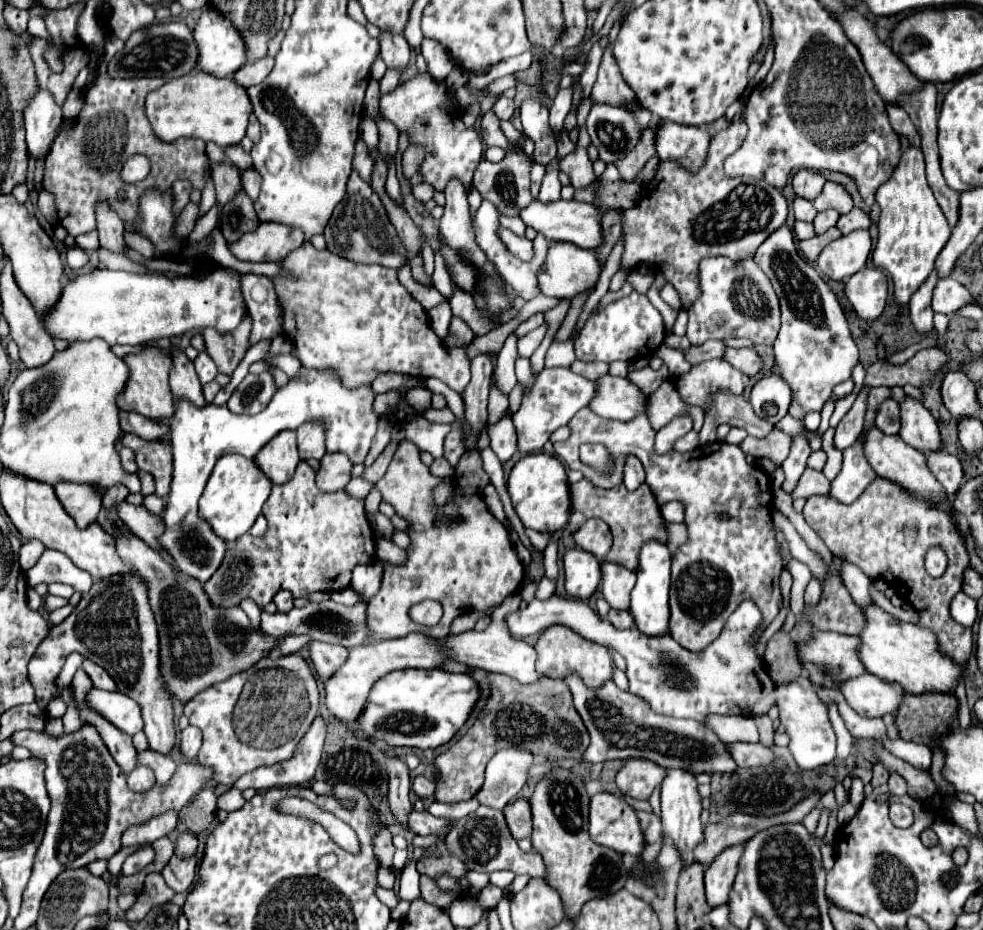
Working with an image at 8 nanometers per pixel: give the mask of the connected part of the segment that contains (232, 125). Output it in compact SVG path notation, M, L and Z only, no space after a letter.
M191 71L179 79L167 81L145 99L145 117L149 119L153 133L165 143L191 137L205 143L213 141L221 147L237 145L245 137L247 119L251 113L253 107L243 87L233 83L229 77L219 79L201 71Z

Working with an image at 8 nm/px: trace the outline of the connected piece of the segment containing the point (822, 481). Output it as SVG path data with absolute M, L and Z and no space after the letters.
M809 467L803 473L803 481L797 483L793 491L793 499L797 497L811 497L811 495L829 495L831 481L827 481L821 471L811 471Z

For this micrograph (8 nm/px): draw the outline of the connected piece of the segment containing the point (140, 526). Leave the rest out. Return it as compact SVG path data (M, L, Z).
M121 501L115 505L119 519L137 535L141 537L151 549L155 549L175 571L179 571L179 567L175 567L175 561L171 559L171 555L161 547L159 537L163 535L163 515L153 515L145 505L131 505L127 501Z

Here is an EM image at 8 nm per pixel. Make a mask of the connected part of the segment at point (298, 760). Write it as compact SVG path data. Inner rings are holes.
M317 717L309 731L303 735L299 741L295 753L291 759L275 763L273 767L259 767L253 773L243 775L235 787L237 789L269 789L269 787L285 787L285 785L307 785L321 759L323 751L323 741L325 741L325 721Z

